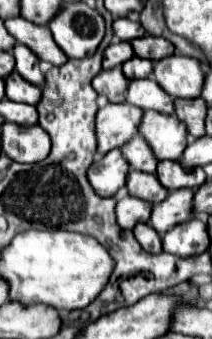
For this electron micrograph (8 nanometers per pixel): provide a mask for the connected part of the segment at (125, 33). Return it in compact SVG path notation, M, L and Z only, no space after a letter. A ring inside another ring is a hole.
M115 19L113 23L113 31L115 31L115 37L121 39L121 41L133 41L137 37L143 37L145 35L145 29L141 23L135 23L131 19Z

